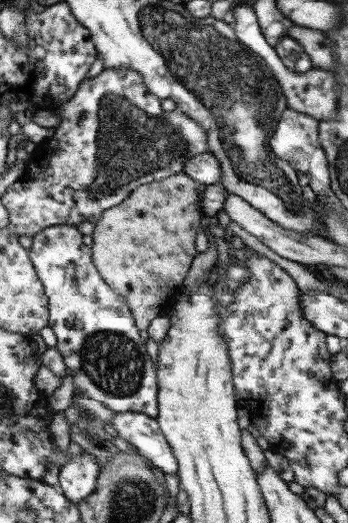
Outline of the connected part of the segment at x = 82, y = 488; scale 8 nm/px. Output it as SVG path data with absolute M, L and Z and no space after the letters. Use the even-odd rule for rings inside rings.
M84 452L81 456L68 455L67 462L58 470L57 488L69 504L79 504L95 490L99 470L90 453Z

